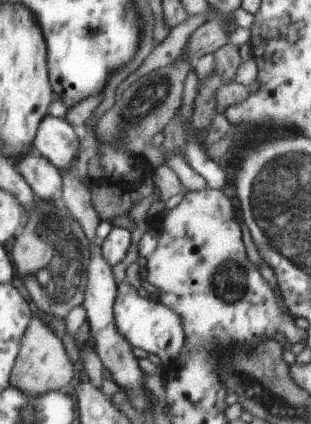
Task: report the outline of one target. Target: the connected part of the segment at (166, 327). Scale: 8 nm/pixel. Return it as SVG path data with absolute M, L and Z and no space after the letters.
M124 280L118 286L114 315L118 331L129 340L134 348L139 347L148 353L156 354L163 368L170 360L178 358L184 345L184 330L182 320L173 309L149 297L141 298L137 290Z

